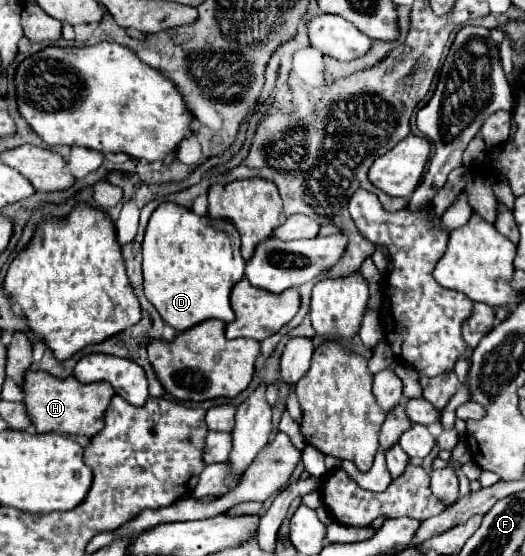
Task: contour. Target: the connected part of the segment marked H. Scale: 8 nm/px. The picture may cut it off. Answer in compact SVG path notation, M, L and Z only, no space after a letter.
M26 370L24 382L22 382L22 394L24 394L28 416L36 432L58 432L58 434L70 434L70 436L82 434L92 438L104 428L102 416L104 416L106 404L114 396L114 390L106 382L82 384L74 376L60 380L44 370Z

